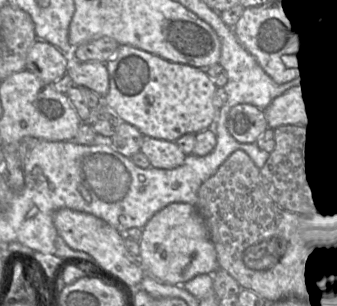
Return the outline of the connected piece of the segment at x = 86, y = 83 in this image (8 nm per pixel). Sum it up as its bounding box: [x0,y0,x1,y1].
[67,61,109,97]

